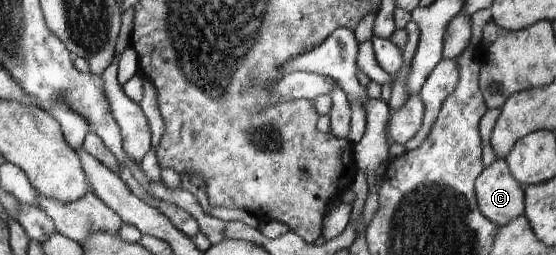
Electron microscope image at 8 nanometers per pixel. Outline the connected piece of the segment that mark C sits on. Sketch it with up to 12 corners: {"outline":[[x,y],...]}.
{"outline":[[506,160],[475,181],[479,211],[498,227],[525,215],[524,187]]}

